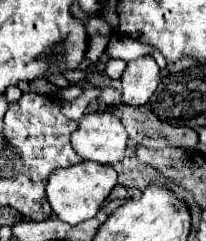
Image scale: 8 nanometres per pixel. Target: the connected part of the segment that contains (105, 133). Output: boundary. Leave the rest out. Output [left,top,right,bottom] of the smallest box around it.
[71,112,127,166]

